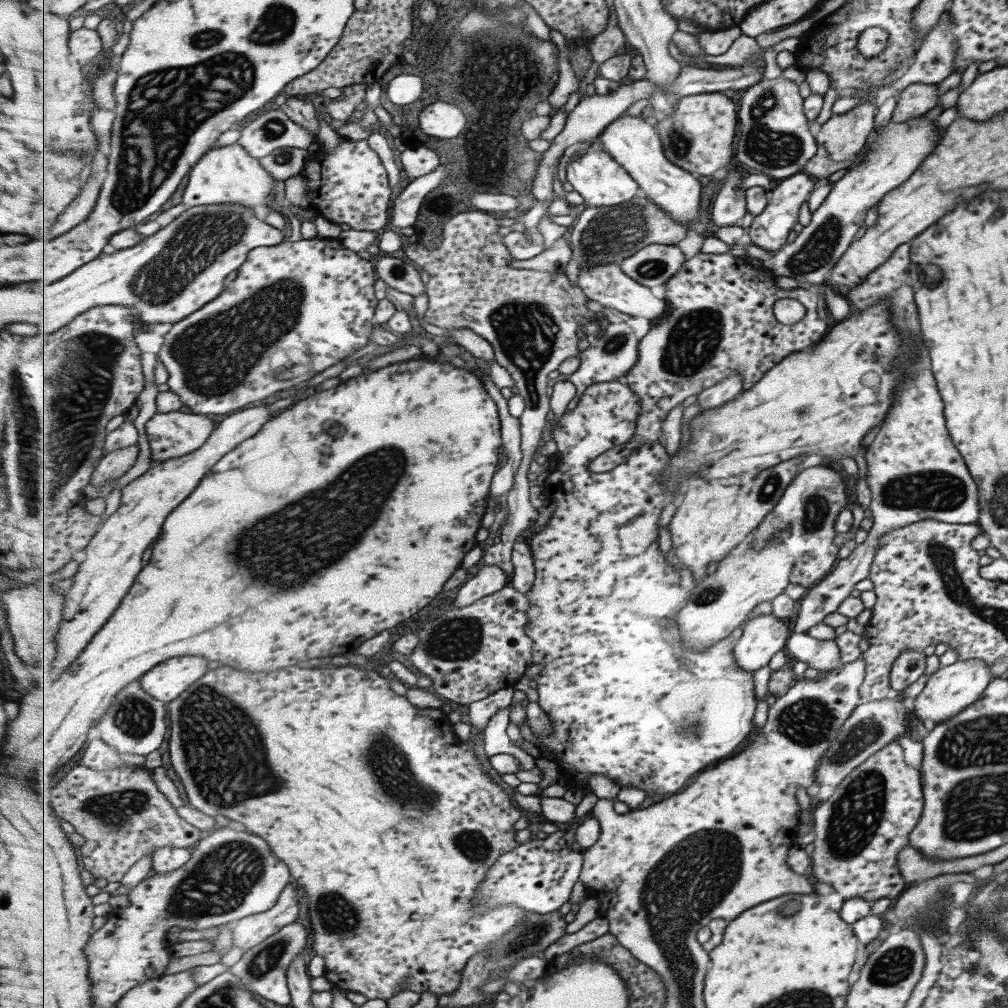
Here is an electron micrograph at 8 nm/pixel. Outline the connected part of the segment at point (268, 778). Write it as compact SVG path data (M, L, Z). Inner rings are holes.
M225 665L209 670L203 679L192 684L173 704L169 704L169 710L173 718L173 766L187 786L189 802L204 814L213 817L220 814L229 818L232 823L249 827L253 834L267 840L277 856L289 865L293 879L307 890L306 894L311 899L308 926L314 939L312 950L317 956L325 958L326 978L340 991L357 992L367 996L369 1000L389 1000L405 990L412 990L417 994L432 992L437 997L455 994L470 960L481 952L494 948L509 931L533 913L513 904L495 907L489 918L475 911L473 900L477 899L477 892L480 892L481 885L488 878L489 868L500 856L520 845L515 840L515 824L523 817L524 810L513 802L503 786L493 782L493 776L475 752L475 742L463 742L463 739L457 738L455 724L449 721L445 711L417 707L406 695L395 694L389 686L388 677L351 666L311 670L293 666L275 672L253 674ZM277 778L285 780L287 786L275 786Z

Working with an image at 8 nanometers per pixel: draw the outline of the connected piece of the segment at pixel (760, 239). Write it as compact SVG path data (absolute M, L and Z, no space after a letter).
M804 171L799 172L795 176L791 176L776 186L771 192L770 201L765 207L765 210L754 217L752 224L750 225L747 233L749 234L751 241L756 246L767 250L767 252L776 252L781 247L789 242L789 234L793 230L793 226L799 222L799 208L801 203L808 200L811 189L815 189L819 182L813 180L813 176L809 176Z

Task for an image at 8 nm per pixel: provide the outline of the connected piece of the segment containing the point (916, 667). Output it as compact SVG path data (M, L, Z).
M919 650L901 652L890 665L888 682L891 693L902 691L925 672L926 656Z

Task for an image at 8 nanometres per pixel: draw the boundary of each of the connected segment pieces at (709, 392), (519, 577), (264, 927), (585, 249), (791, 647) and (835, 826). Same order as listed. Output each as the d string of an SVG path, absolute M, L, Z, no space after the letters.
M733 373L729 378L721 380L721 383L717 383L700 393L698 396L698 403L701 407L700 412L728 404L733 398L740 396L741 392L744 392L744 388L743 375Z
M528 541L515 543L511 562L513 562L513 574L509 584L527 595L536 580L534 556Z
M289 884L280 895L275 907L245 917L233 924L233 936L236 937L237 948L245 952L255 945L265 942L265 939L297 920L299 916L299 900L294 884Z
M643 193L619 206L586 208L578 216L577 223L570 233L573 258L569 260L567 274L569 274L569 279L577 284L583 268L589 269L609 264L622 265L627 258L646 246L679 244L679 240L687 238L689 230L691 230L689 226L673 220L673 216L669 212L661 210Z
M845 624L833 629L833 637L825 640L813 638L806 632L792 633L787 641L786 648L793 661L807 664L807 668L819 670L819 676L835 669L839 664L840 652L835 645L835 638L846 631Z
M895 741L889 742L885 745L881 750L875 752L872 756L869 756L865 759L860 767L857 767L849 772L849 775L844 778L843 782L836 787L836 790L833 791L832 795L828 797L822 803L815 803L813 808L810 810L810 822L812 824L812 831L815 834L813 838L813 851L809 855L811 862L811 875L815 882L825 882L825 884L829 884L843 900L847 900L847 898L852 899L853 896L861 896L863 900L867 900L870 904L875 902L875 900L879 900L879 898L888 898L894 901L897 896L907 888L907 884L903 881L901 874L899 874L899 868L897 867L897 854L899 854L899 850L901 848L905 848L905 846L909 846L907 843L909 832L912 832L913 826L917 824L917 820L921 816L923 798L921 792L921 780L920 780L920 772L915 771L913 768L910 768L908 765L905 765L905 760L902 758L902 749L899 744L896 744Z

